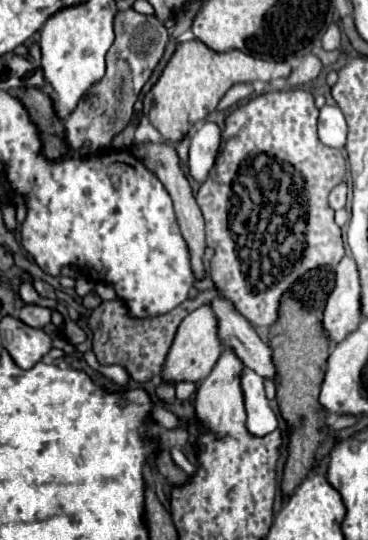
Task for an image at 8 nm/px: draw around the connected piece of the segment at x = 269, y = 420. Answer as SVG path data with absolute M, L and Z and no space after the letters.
M249 368L241 372L241 390L245 398L245 412L247 412L247 430L255 436L265 436L277 428L277 416L269 406L265 396L263 378Z

